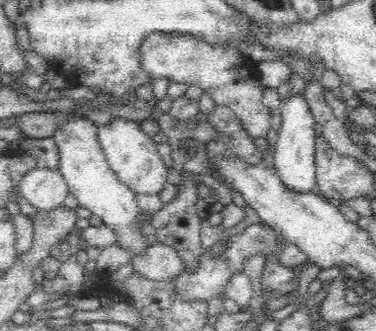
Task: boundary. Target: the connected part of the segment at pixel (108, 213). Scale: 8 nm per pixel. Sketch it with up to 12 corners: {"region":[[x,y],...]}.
{"region":[[93,121],[51,135],[78,209],[115,230],[135,257],[148,246],[137,195],[107,163]]}

